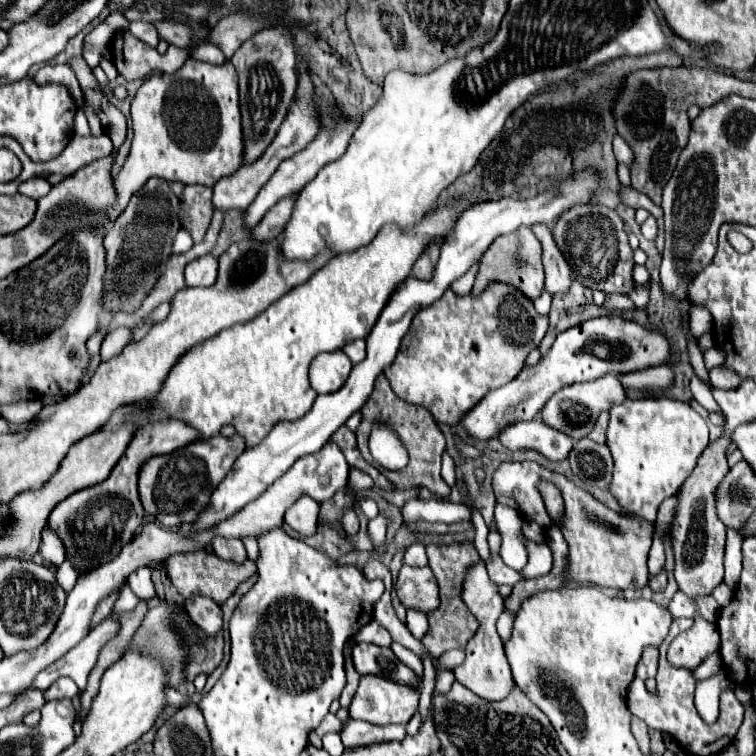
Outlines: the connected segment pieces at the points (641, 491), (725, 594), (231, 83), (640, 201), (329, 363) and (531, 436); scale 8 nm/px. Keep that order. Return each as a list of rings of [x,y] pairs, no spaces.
[[[672,398],[626,400],[610,410],[608,448],[614,456],[612,496],[636,516],[654,522],[664,498],[678,492],[690,476],[698,456],[708,446],[706,420],[686,402]]]
[[[722,582],[720,586],[716,586],[716,588],[714,588],[714,592],[712,592],[712,596],[716,598],[716,602],[718,602],[720,606],[726,606],[726,604],[730,602],[732,594],[734,594],[734,592],[732,592],[724,582]]]
[[[188,58],[180,70],[174,74],[152,74],[144,80],[140,90],[132,100],[132,128],[134,140],[124,168],[114,178],[118,202],[108,212],[114,222],[122,208],[128,204],[130,196],[146,184],[148,178],[162,178],[168,182],[182,184],[204,184],[214,186],[222,176],[234,174],[244,164],[244,134],[240,122],[240,104],[238,104],[238,76],[230,60],[224,64],[208,64],[202,60]]]
[[[620,188],[620,194],[622,194],[622,202],[626,204],[626,206],[630,206],[630,208],[646,208],[654,218],[660,218],[662,216],[662,208],[660,206],[656,206],[646,194],[642,194],[642,192],[638,192],[638,190],[634,190],[634,188]]]
[[[342,350],[322,352],[310,364],[310,384],[318,394],[330,394],[342,388],[348,374],[352,370],[352,362]]]
[[[540,420],[530,422],[516,422],[508,424],[498,432],[498,440],[508,450],[520,450],[520,448],[534,448],[540,454],[544,454],[548,460],[562,460],[572,450],[574,440],[572,436],[566,436],[564,432],[550,428],[542,424]]]

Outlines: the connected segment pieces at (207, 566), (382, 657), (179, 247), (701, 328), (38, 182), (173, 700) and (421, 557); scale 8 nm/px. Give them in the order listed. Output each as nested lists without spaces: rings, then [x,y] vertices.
[[[206,550],[204,552],[190,552],[190,554],[178,554],[178,556],[170,556],[166,560],[166,570],[168,570],[168,576],[172,580],[172,584],[178,588],[178,592],[184,596],[184,598],[190,598],[194,594],[200,594],[200,596],[208,596],[212,598],[216,604],[224,604],[234,592],[236,588],[248,580],[250,576],[254,576],[256,572],[256,564],[252,560],[246,560],[246,564],[232,564],[232,562],[224,562],[220,560],[218,556],[214,554],[208,554]]]
[[[360,642],[354,646],[354,666],[360,674],[380,674],[390,680],[398,680],[404,684],[414,684],[416,676],[406,668],[394,652],[388,648],[378,648],[376,644]]]
[[[182,228],[182,230],[178,232],[178,236],[176,236],[176,240],[174,240],[174,248],[172,248],[172,252],[186,252],[186,250],[192,248],[192,244],[194,244],[194,240],[192,240],[190,232]]]
[[[690,302],[690,331],[699,339],[703,334],[710,332],[713,328],[713,317],[702,306]]]
[[[30,178],[18,186],[18,192],[24,196],[30,196],[30,198],[40,198],[50,192],[50,184],[44,178]]]
[[[168,686],[166,690],[164,690],[164,696],[166,696],[166,706],[180,706],[179,701],[187,701],[188,696],[181,695],[176,688],[172,688],[172,686]]]
[[[414,542],[404,552],[404,564],[408,566],[427,566],[426,546],[422,542]]]

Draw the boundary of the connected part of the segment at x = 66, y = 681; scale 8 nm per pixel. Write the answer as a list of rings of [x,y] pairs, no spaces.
[[[60,678],[46,690],[46,700],[58,700],[58,698],[76,698],[80,694],[80,688],[70,678]]]

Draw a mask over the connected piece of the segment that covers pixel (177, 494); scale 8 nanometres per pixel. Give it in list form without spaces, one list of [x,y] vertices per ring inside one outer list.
[[[218,434],[210,440],[190,442],[186,448],[180,448],[178,452],[148,460],[138,480],[138,490],[146,514],[152,514],[156,522],[160,522],[166,528],[178,528],[178,524],[196,522],[200,512],[210,504],[210,496],[214,494],[214,490],[230,472],[234,460],[242,452],[244,444],[238,434],[234,438],[224,438]]]

